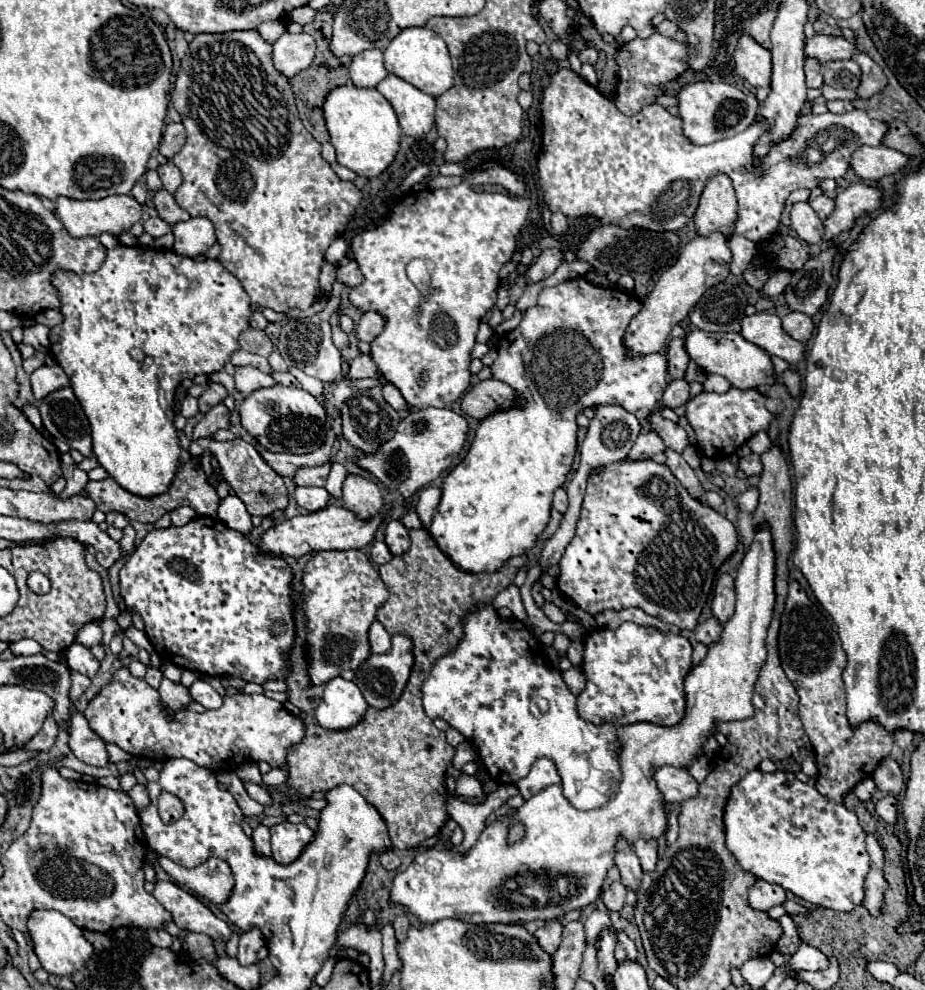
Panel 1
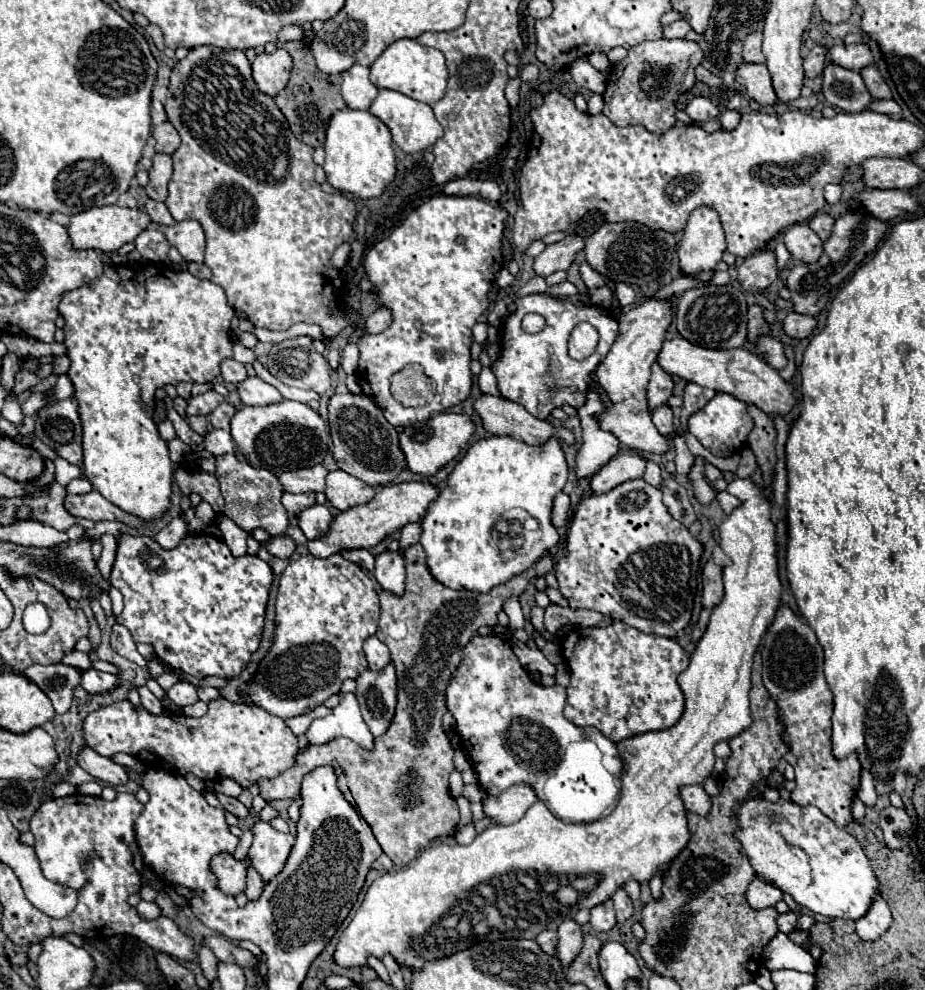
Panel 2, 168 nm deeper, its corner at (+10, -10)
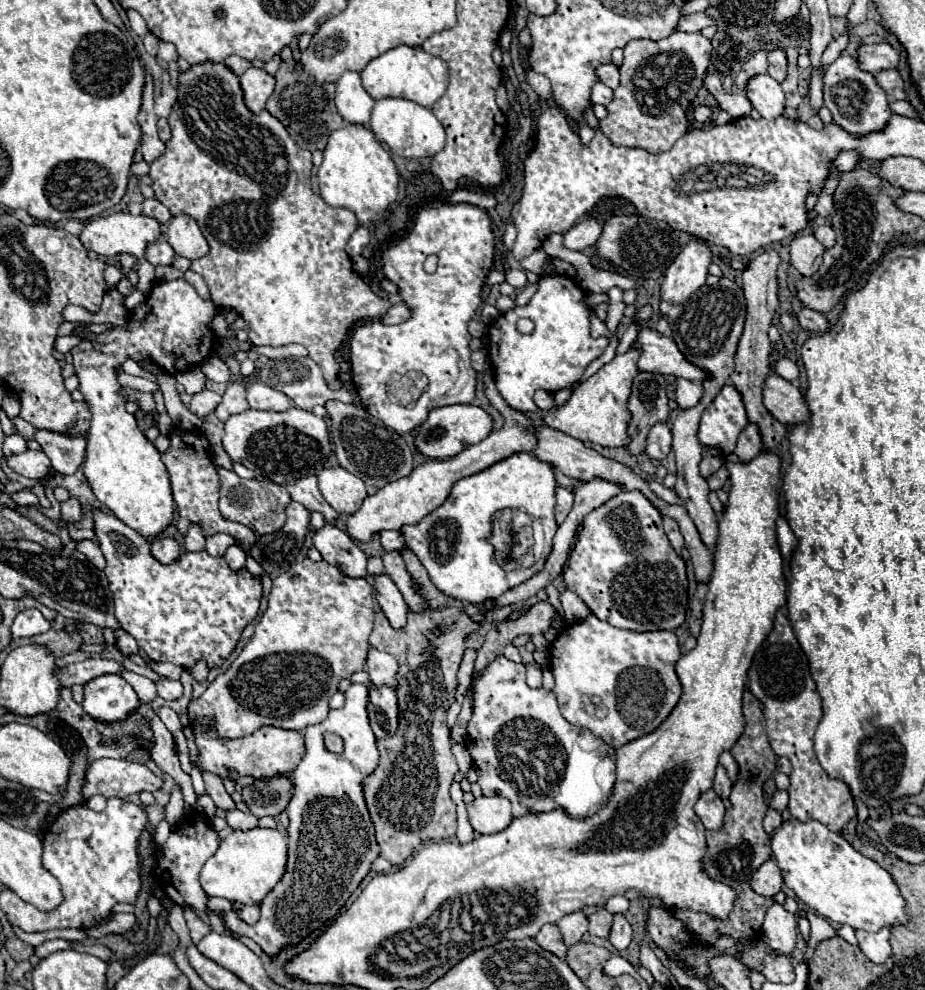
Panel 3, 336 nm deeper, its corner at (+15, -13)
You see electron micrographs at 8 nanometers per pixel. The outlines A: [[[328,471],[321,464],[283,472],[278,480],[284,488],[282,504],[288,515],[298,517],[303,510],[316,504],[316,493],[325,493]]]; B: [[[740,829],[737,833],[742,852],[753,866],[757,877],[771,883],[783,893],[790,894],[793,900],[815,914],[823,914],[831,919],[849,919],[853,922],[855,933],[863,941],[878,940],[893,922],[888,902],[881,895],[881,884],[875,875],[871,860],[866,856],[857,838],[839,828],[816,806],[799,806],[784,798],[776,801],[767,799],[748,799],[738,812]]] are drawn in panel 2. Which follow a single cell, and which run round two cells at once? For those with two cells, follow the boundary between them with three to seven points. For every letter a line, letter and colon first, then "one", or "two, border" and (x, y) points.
A: two, border (284, 492), (313, 491), (315, 493)
B: two, border (880, 895), (878, 894), (870, 908), (853, 922)

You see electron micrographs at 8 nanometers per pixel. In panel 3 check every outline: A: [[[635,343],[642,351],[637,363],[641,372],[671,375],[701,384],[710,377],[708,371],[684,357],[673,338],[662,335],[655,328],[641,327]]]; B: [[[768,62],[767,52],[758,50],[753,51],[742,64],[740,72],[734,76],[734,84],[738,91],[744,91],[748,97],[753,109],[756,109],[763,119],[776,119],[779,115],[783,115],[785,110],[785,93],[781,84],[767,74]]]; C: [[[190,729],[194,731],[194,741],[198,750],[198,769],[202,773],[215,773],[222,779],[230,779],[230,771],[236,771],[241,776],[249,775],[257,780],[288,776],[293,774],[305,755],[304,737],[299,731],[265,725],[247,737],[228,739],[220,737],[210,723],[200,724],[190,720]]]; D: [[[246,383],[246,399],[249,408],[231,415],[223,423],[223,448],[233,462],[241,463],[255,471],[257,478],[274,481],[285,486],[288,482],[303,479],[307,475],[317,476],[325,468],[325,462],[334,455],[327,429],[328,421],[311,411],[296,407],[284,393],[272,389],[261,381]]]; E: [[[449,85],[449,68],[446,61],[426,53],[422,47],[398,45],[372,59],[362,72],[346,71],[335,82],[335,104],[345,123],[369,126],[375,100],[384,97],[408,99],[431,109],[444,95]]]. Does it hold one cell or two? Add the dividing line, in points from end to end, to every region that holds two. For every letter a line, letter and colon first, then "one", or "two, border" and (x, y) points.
A: one
B: two, border (766, 73), (754, 74), (745, 83), (744, 90)
C: one
D: two, border (293, 405), (284, 410), (249, 408)
E: two, border (360, 72), (363, 88), (375, 99)

